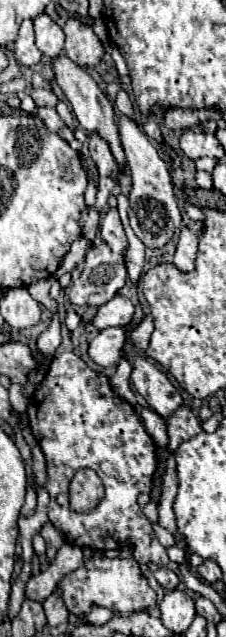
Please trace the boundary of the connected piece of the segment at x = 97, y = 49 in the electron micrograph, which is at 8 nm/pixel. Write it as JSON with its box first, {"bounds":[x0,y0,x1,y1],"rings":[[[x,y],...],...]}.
{"bounds":[64,19,104,67],"rings":[[[68,19],[64,25],[66,55],[80,67],[96,67],[104,57],[104,47],[90,25]]]}

